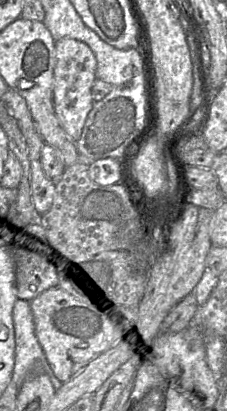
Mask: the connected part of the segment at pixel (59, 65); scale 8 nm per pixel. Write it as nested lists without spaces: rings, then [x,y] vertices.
[[[62,38],[55,42],[55,67],[53,104],[60,125],[73,141],[77,142],[94,105],[92,86],[96,77],[97,60],[90,47],[73,38]]]

